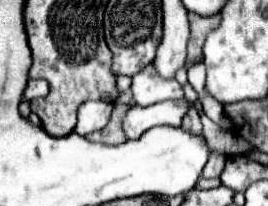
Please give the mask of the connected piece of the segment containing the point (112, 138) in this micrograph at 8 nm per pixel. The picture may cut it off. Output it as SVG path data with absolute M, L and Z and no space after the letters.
M118 104L118 106L114 106L110 122L102 130L92 132L86 138L94 140L94 142L104 142L104 144L122 144L122 142L126 142L126 134L122 130L122 118L126 116L126 112L130 108L132 108L132 104Z

